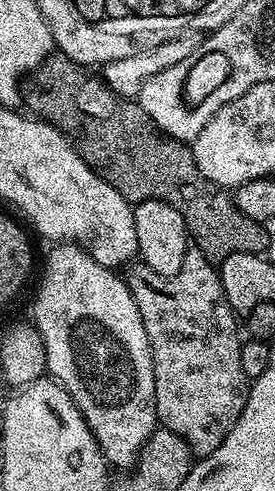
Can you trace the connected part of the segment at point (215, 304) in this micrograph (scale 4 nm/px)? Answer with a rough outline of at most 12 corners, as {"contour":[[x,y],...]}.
{"contour":[[216,264],[128,266],[156,420],[192,456],[245,409],[241,323]]}

